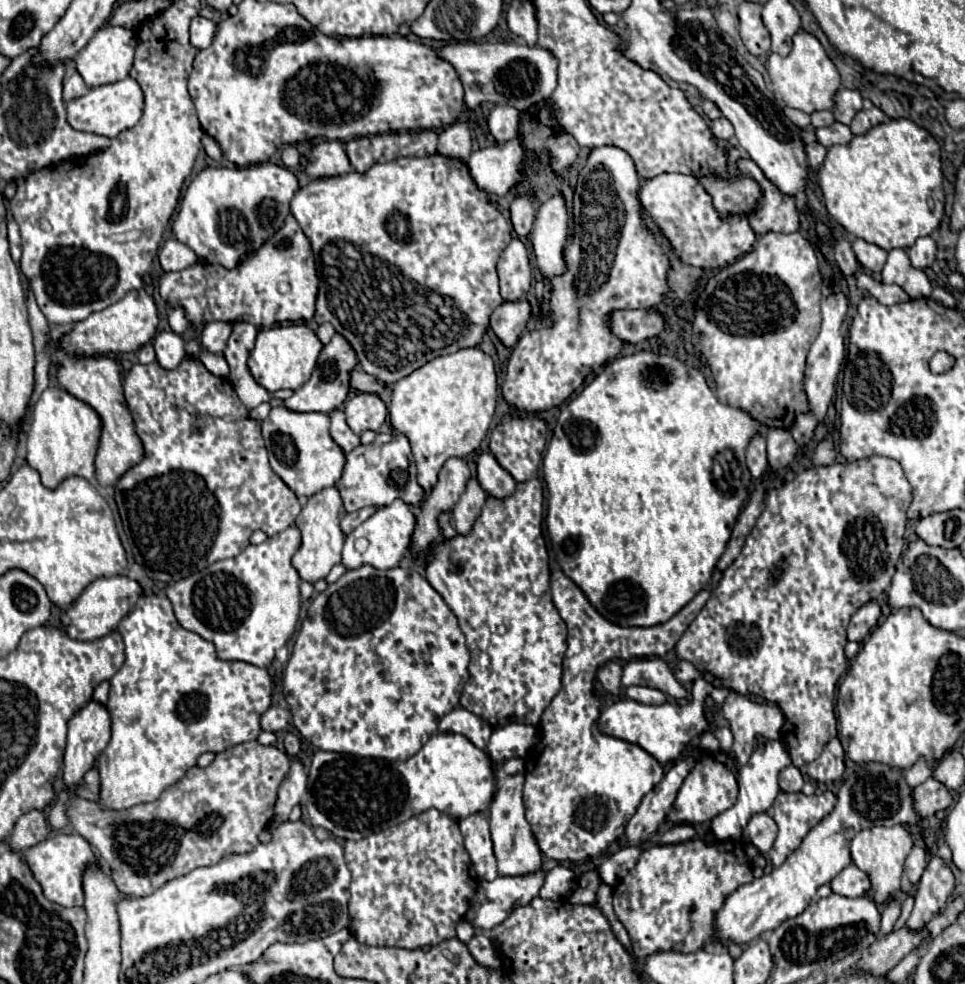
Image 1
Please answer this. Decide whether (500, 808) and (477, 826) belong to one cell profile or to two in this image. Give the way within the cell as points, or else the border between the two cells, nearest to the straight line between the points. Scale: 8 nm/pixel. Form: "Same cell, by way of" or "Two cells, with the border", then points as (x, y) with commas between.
Two cells, with the border (487, 811), (489, 826), (491, 830), (491, 840), (493, 841), (493, 852), (495, 852), (495, 858), (497, 858), (497, 868), (499, 870), (499, 875)

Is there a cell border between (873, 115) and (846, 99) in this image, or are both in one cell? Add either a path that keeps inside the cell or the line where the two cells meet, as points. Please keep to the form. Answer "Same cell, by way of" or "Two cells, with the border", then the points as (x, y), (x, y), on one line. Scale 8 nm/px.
Two cells, with the border (849, 126), (851, 125), (853, 118), (855, 118), (855, 116), (861, 110), (864, 110), (866, 107)

